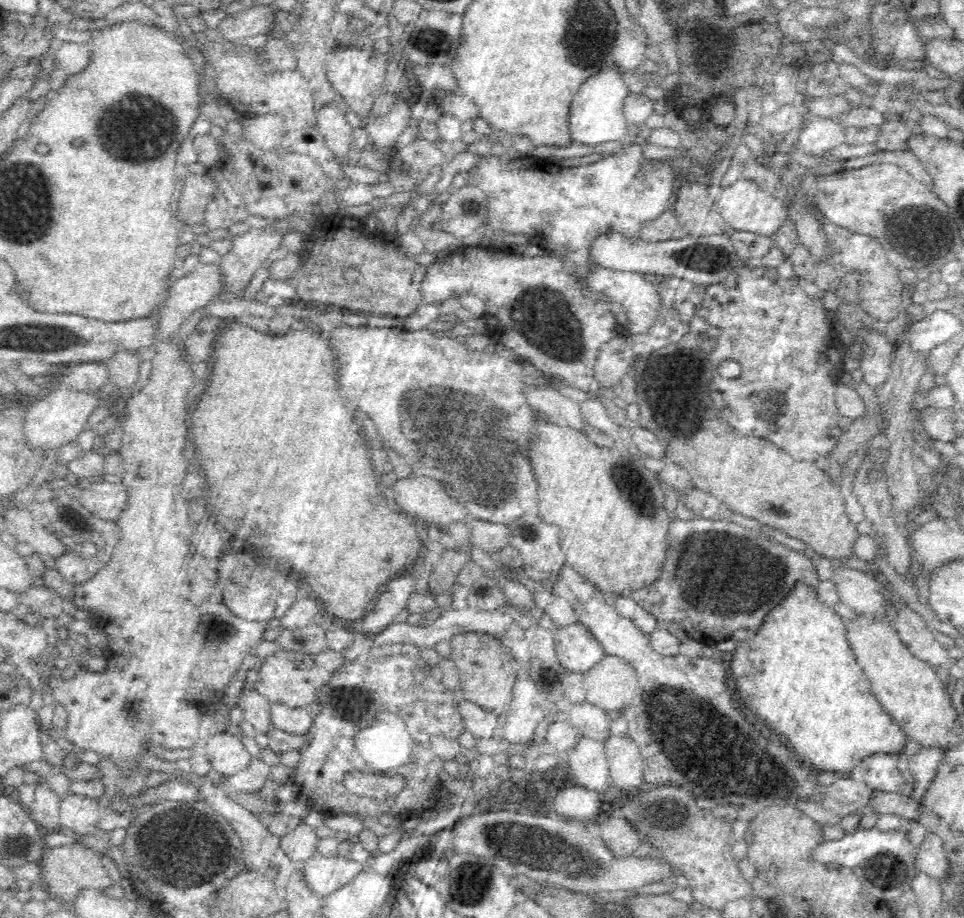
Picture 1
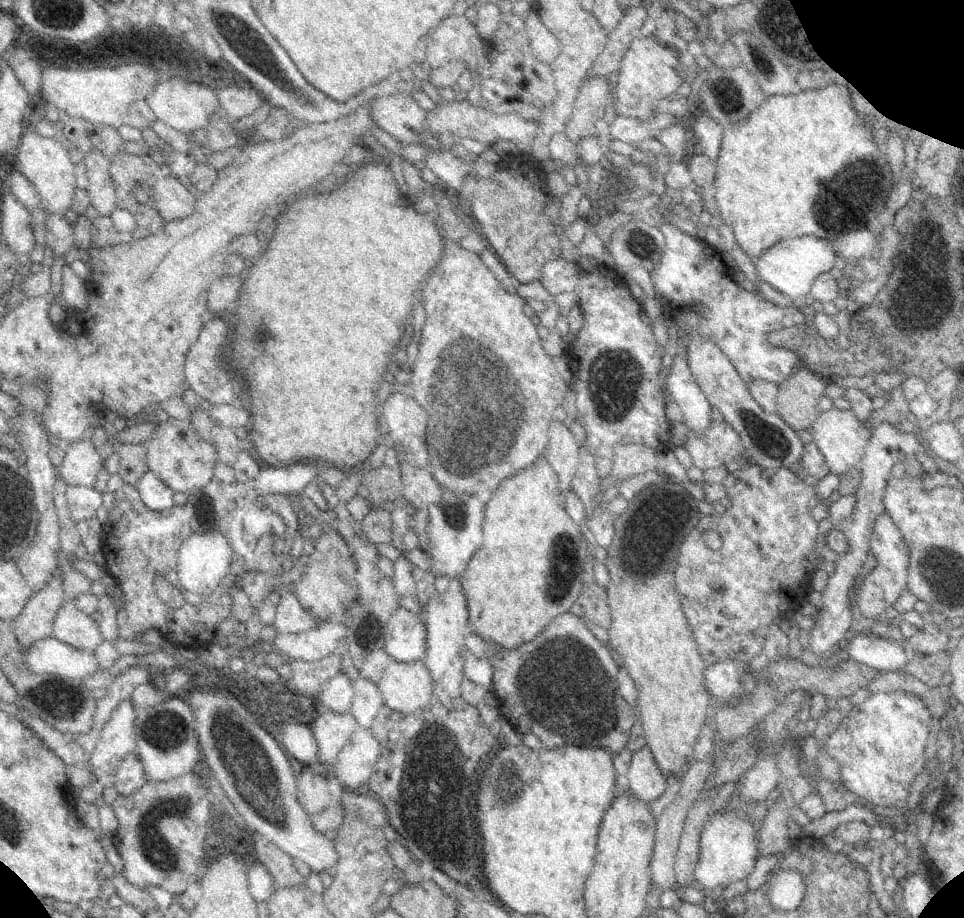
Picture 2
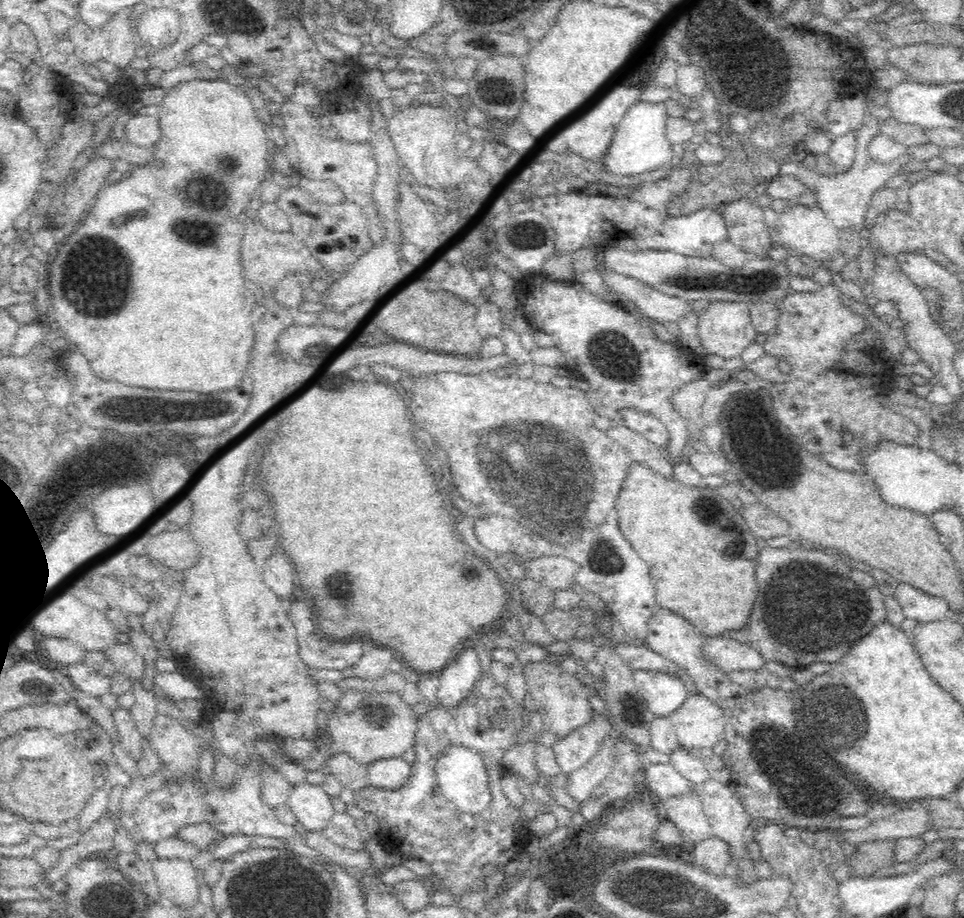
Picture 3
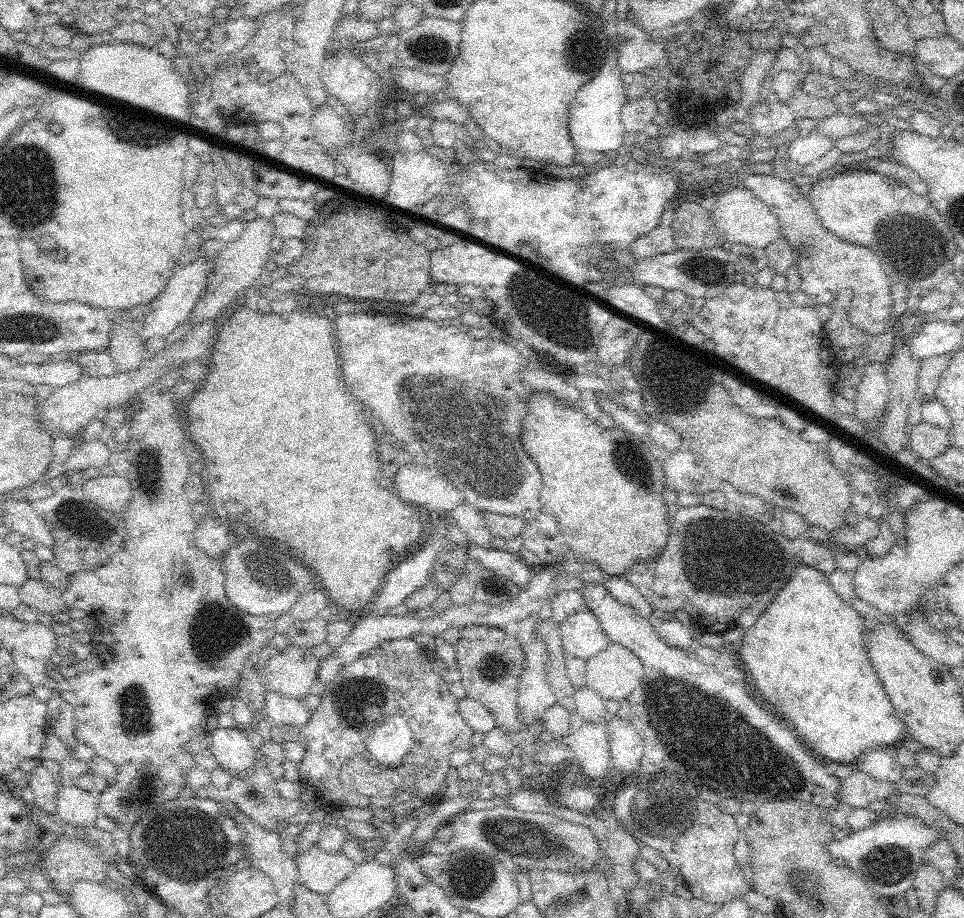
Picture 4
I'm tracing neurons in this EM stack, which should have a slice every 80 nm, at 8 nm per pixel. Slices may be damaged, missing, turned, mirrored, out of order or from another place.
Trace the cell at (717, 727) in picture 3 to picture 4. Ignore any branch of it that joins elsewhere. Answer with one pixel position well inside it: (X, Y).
(615, 675)

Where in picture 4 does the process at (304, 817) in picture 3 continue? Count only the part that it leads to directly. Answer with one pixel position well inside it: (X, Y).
(231, 748)

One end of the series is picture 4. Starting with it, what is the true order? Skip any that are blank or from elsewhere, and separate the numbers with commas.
4, 1, 2, 3

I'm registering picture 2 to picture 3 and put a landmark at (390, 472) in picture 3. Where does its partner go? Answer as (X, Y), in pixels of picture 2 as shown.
(375, 301)

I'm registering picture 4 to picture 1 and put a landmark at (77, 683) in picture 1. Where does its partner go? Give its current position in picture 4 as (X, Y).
(78, 681)

